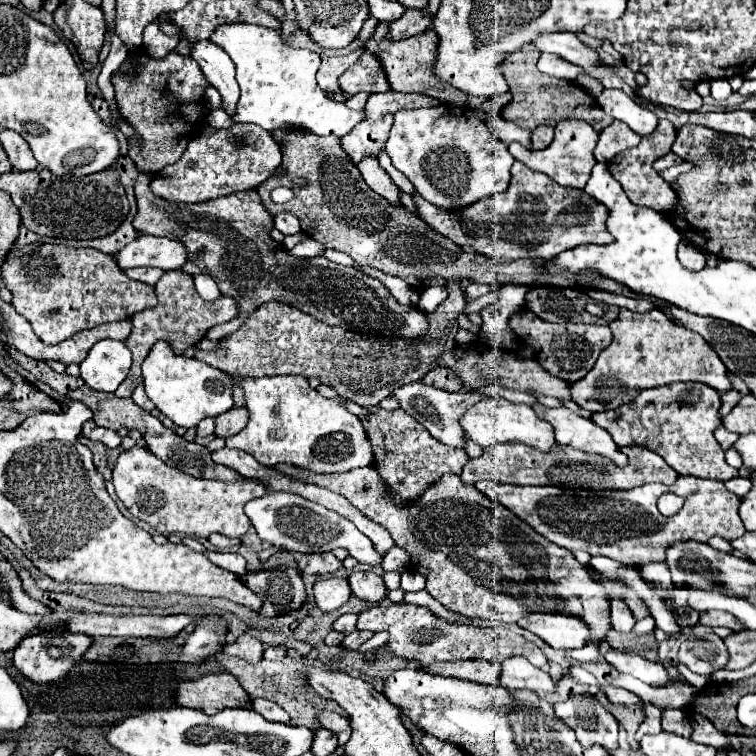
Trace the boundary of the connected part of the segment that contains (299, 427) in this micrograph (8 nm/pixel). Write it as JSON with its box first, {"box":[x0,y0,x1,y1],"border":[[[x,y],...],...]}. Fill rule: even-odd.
{"box":[227,376,373,472],"border":[[[263,376],[263,378],[237,378],[239,386],[245,392],[245,406],[249,408],[249,424],[235,436],[227,438],[227,448],[243,450],[251,454],[257,462],[267,468],[273,468],[279,462],[293,464],[299,468],[307,468],[311,472],[347,472],[353,468],[371,466],[373,452],[367,442],[365,430],[347,408],[339,400],[327,400],[313,390],[303,376]]]}

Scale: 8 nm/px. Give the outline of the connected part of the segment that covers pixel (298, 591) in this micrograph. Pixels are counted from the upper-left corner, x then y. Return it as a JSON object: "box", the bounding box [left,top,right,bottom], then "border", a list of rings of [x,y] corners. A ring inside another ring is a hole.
{"box":[241,568,307,616],"border":[[[279,568],[241,576],[241,580],[263,600],[263,616],[279,616],[281,612],[301,610],[307,604],[307,592],[299,570]]]}

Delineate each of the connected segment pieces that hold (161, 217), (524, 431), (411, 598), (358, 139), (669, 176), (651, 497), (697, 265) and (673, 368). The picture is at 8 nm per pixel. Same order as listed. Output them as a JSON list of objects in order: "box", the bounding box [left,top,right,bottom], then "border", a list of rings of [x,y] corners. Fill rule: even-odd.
[{"box":[133,174,427,340],"border":[[[139,174],[135,182],[139,206],[139,212],[133,220],[135,230],[141,234],[179,240],[187,250],[187,264],[183,264],[183,272],[191,276],[211,274],[221,294],[239,302],[239,316],[225,324],[213,326],[207,332],[209,340],[223,340],[225,336],[237,332],[257,306],[271,300],[291,304],[329,326],[401,338],[419,338],[427,332],[425,312],[417,310],[415,306],[399,304],[379,280],[369,278],[351,266],[329,262],[323,256],[297,258],[281,244],[271,240],[269,232],[273,216],[265,210],[255,190],[243,190],[197,204],[179,204],[155,196],[149,188],[149,182],[151,174]]]},{"box":[461,398,555,452],"border":[[[485,398],[479,404],[467,408],[467,412],[461,416],[461,426],[465,434],[481,448],[487,448],[495,442],[523,442],[539,448],[541,452],[549,452],[555,446],[551,424],[539,418],[531,406],[513,404],[503,398]]]},{"box":[404,590,437,612],"border":[[[426,590],[417,591],[417,592],[406,592],[404,600],[407,603],[421,604],[421,606],[427,606],[431,608],[433,612],[437,610],[437,600],[435,600]]]},{"box":[341,90,441,164],"border":[[[395,90],[383,92],[383,94],[371,94],[367,100],[367,106],[365,106],[367,118],[363,122],[359,122],[347,136],[341,138],[343,150],[349,154],[353,164],[359,164],[363,158],[369,158],[369,156],[377,158],[379,152],[385,148],[395,112],[399,112],[403,108],[427,108],[427,106],[439,106],[439,104],[441,104],[439,100],[435,100],[431,96],[423,96],[423,94],[403,94],[403,92],[395,92]]]},{"box":[661,162,693,185],"border":[[[683,162],[683,164],[679,164],[679,166],[673,166],[673,168],[667,168],[667,170],[663,170],[661,172],[661,176],[663,179],[673,185],[677,180],[678,176],[687,172],[687,170],[691,170],[693,168],[693,164],[689,164],[689,162]]]},{"box":[475,476,745,564],"border":[[[679,476],[675,484],[645,484],[633,490],[579,490],[579,488],[553,488],[553,486],[511,486],[495,482],[475,484],[495,504],[503,504],[515,512],[519,520],[527,522],[535,532],[559,544],[567,550],[585,550],[589,554],[601,554],[623,564],[649,564],[663,562],[665,550],[683,540],[695,540],[707,544],[709,538],[721,536],[735,540],[745,534],[745,526],[739,520],[737,508],[741,500],[725,488],[723,482],[699,480],[695,476]],[[673,492],[685,498],[683,508],[667,518],[657,510],[661,494]]]},{"box":[677,240,705,270],"border":[[[681,240],[677,248],[679,262],[689,270],[703,270],[705,268],[705,252],[701,248],[691,248],[691,242]]]},{"box":[569,308,731,412],"border":[[[621,308],[619,318],[609,324],[613,332],[611,344],[599,354],[593,370],[579,382],[569,384],[571,400],[591,412],[613,410],[635,400],[643,388],[657,388],[673,382],[701,382],[717,392],[731,390],[727,368],[715,350],[695,332],[673,324],[661,310],[637,314]]]}]

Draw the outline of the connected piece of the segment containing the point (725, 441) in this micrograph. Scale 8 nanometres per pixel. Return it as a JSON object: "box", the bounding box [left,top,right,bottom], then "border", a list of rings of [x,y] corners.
{"box":[715,426,739,448],"border":[[[719,426],[719,428],[715,428],[715,438],[717,438],[717,442],[719,442],[723,448],[731,448],[733,442],[735,442],[739,436],[735,436],[735,434],[727,432],[723,426]]]}

